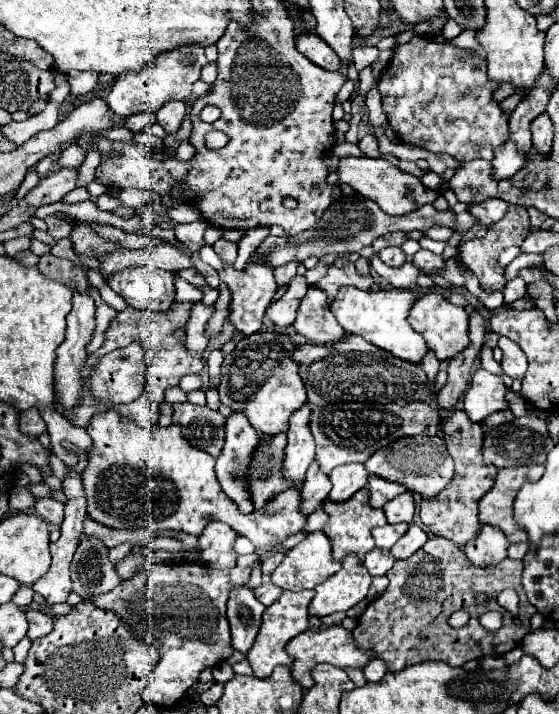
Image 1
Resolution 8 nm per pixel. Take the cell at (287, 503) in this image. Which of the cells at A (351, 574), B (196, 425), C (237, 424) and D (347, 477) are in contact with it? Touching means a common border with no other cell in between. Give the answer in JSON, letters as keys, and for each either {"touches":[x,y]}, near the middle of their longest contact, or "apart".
{"A":"apart","B":{"touches":[191,443]},"C":{"touches":[225,492]},"D":"apart"}

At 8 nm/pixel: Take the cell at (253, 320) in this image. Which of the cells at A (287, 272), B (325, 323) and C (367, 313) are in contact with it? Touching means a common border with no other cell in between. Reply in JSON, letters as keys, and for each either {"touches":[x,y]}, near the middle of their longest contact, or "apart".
{"A":{"touches":[274,277]},"B":"apart","C":"apart"}

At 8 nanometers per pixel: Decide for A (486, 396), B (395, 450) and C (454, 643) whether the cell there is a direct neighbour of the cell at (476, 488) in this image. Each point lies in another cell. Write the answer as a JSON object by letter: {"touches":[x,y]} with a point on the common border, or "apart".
{"A":{"touches":[470,418]},"B":{"touches":[454,468]},"C":{"touches":[448,539]}}

